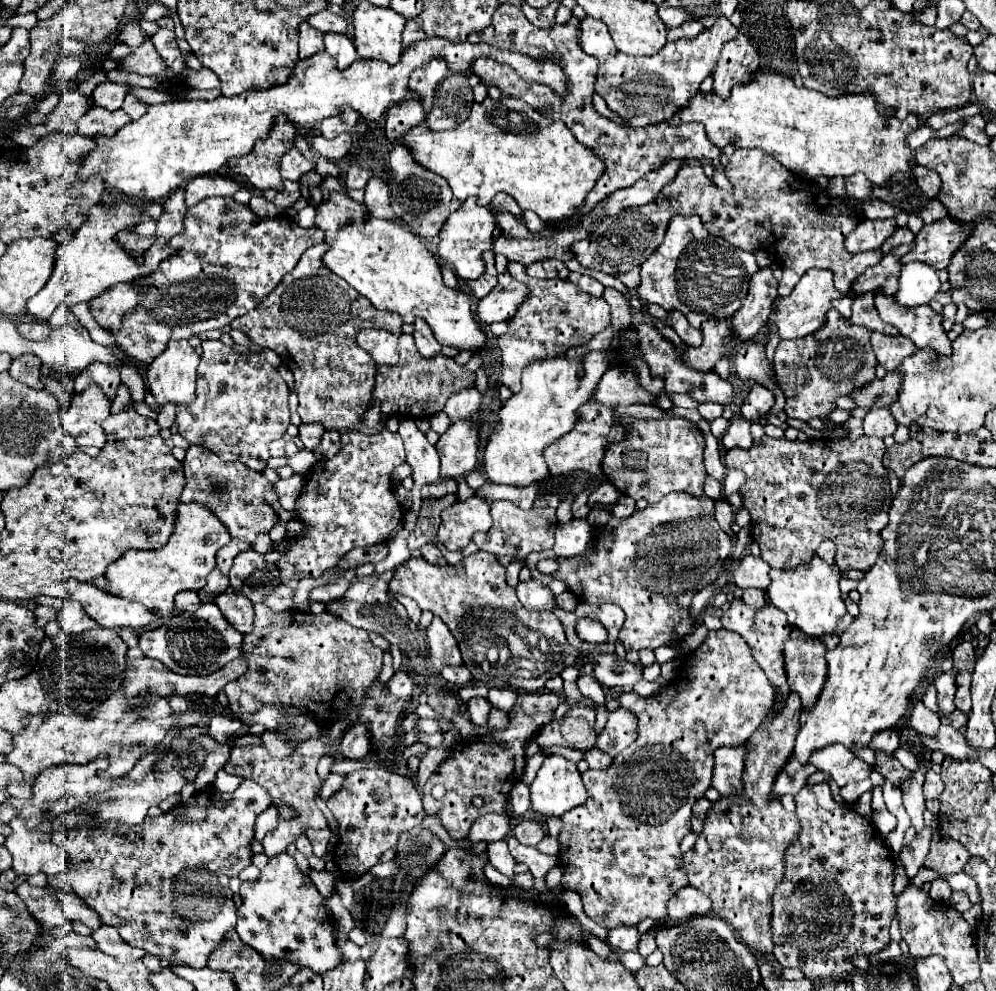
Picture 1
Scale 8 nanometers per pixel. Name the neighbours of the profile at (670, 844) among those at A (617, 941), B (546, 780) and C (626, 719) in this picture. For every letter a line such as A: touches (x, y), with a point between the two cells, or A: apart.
A: touches (623, 923)
B: touches (586, 795)
C: touches (637, 729)

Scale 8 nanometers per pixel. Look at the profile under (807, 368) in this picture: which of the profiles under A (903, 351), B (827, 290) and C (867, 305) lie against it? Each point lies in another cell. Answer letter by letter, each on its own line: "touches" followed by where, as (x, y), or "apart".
A: touches (872, 348)
B: touches (811, 332)
C: touches (859, 325)

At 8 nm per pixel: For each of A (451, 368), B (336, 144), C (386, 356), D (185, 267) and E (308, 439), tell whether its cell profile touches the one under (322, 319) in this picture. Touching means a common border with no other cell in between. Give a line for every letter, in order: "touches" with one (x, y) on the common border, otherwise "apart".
A: touches (374, 383)
B: apart
C: touches (364, 349)
D: touches (277, 284)
E: touches (316, 422)

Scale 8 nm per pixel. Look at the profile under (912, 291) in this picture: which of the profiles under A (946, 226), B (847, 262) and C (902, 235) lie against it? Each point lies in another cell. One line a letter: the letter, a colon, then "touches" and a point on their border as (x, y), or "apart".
A: touches (922, 262)
B: apart
C: apart

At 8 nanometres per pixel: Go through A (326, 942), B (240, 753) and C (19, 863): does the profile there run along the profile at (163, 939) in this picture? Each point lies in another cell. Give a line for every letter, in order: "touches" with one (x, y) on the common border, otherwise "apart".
A: touches (235, 919)
B: touches (260, 786)
C: touches (64, 848)

